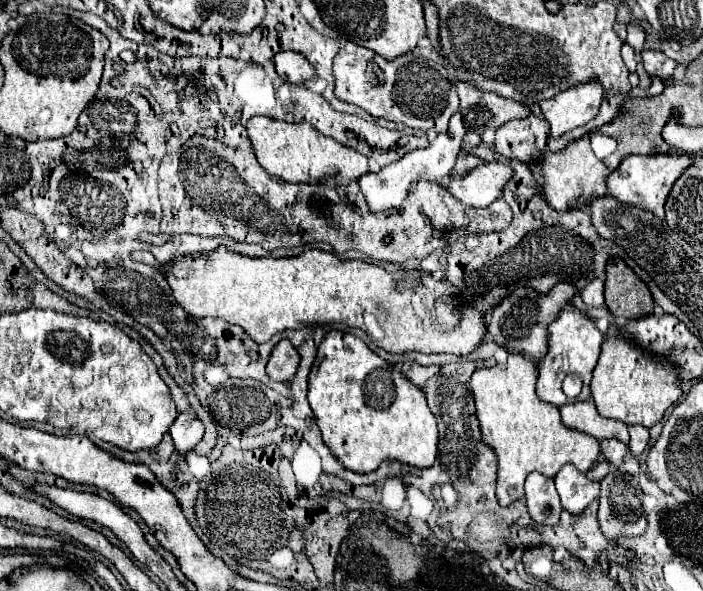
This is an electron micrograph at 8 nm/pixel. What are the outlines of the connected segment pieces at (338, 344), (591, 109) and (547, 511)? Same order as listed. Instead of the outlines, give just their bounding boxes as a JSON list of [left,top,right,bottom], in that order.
[[309,332,437,472],[541,82,603,136],[525,472,561,526]]

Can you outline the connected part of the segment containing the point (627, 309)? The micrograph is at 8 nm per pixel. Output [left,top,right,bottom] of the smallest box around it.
[605,258,655,320]

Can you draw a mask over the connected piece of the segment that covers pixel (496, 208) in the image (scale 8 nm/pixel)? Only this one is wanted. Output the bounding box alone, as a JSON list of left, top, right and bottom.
[449,162,513,216]

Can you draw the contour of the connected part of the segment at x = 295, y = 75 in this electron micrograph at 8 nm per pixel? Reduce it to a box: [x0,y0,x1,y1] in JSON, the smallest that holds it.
[273,52,315,84]

